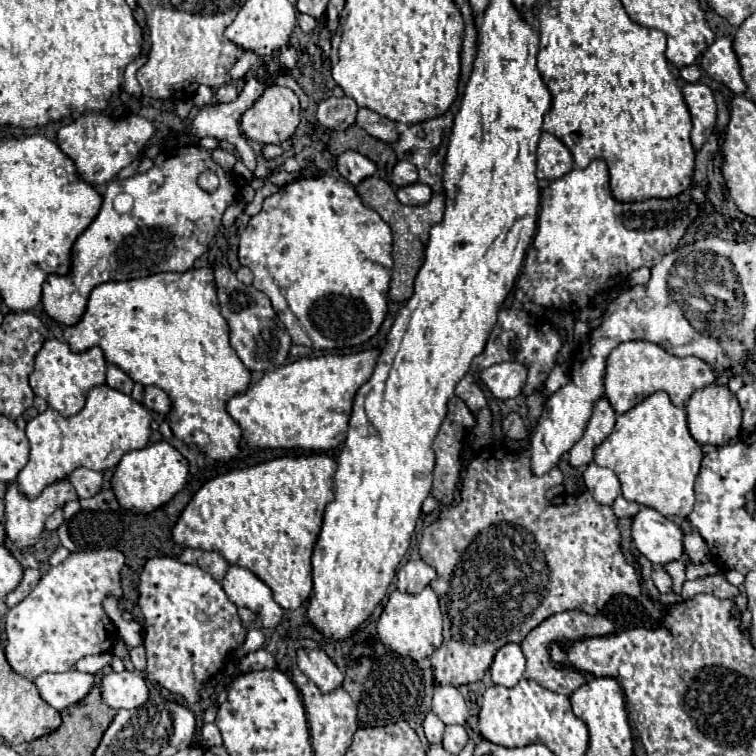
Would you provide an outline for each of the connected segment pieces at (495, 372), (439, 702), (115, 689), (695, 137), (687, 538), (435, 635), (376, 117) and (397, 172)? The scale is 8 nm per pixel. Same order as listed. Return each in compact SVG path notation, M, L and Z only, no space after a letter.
M500 362L482 372L484 384L496 398L516 398L528 378L528 366L520 362Z
M434 686L432 712L444 724L466 724L468 722L468 706L454 686Z
M110 672L102 678L100 692L104 702L114 708L138 708L148 700L148 686L144 678L134 672Z
M696 82L686 84L682 88L686 106L692 116L692 144L696 150L702 148L702 144L708 140L708 136L714 130L716 124L716 102L714 94L708 86Z
M688 530L683 536L684 550L690 560L695 564L702 564L710 559L710 554L706 542L696 534L696 530Z
M426 586L420 594L404 594L400 590L394 590L388 596L376 630L380 642L384 646L390 646L400 656L410 656L412 660L432 656L434 650L438 650L442 644L442 612L434 590L430 586Z
M360 108L360 110L358 110L356 124L362 126L370 136L380 138L380 140L384 140L384 142L388 142L388 144L396 142L398 136L400 136L400 132L396 130L396 124L394 124L392 120L380 116L380 114L376 114L376 112L368 110L368 108Z
M398 162L392 170L392 176L390 176L392 184L394 186L408 186L408 184L414 184L418 180L418 170L416 166L412 166L410 162Z

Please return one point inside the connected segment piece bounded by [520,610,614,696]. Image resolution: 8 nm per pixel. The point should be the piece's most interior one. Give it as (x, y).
(565, 628)

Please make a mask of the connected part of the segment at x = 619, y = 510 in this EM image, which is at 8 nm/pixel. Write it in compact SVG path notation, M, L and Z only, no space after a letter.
M618 496L616 502L612 504L612 510L618 518L630 518L630 516L636 516L640 506L636 502L628 502L624 496Z

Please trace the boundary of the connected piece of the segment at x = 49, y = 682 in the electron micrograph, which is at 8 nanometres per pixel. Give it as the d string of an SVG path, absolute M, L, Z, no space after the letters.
M72 668L62 674L52 674L52 672L42 674L34 680L34 684L44 702L48 702L56 710L62 710L64 706L76 704L90 692L94 676L82 674L76 668Z

